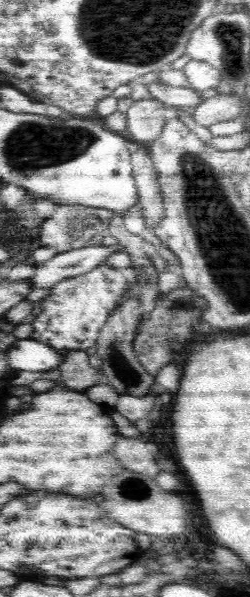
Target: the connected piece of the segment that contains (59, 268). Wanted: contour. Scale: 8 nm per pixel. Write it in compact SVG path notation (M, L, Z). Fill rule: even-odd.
M120 243L114 246L84 246L76 250L56 253L49 260L35 263L34 275L29 278L31 290L51 288L61 280L86 274L99 264L106 263L107 258L116 251L124 251Z

